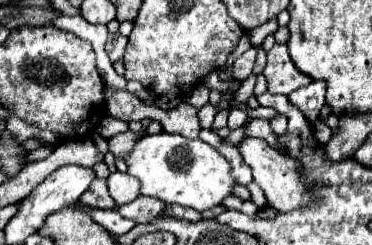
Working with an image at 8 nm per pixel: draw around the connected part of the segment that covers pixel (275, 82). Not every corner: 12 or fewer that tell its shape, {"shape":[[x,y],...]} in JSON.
{"shape":[[287,45],[267,53],[269,93],[289,95],[311,83],[299,73]]}

